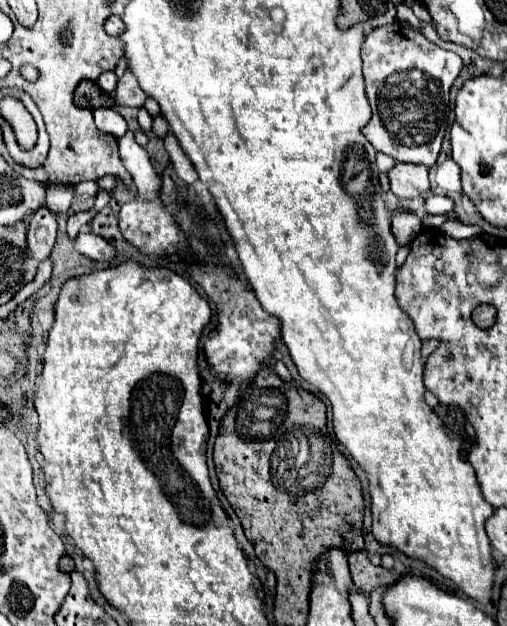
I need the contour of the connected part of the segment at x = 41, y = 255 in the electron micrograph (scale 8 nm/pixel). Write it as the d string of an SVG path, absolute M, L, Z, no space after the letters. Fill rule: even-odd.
M47 207L39 209L29 221L27 249L35 261L43 261L51 255L57 237L57 219Z

